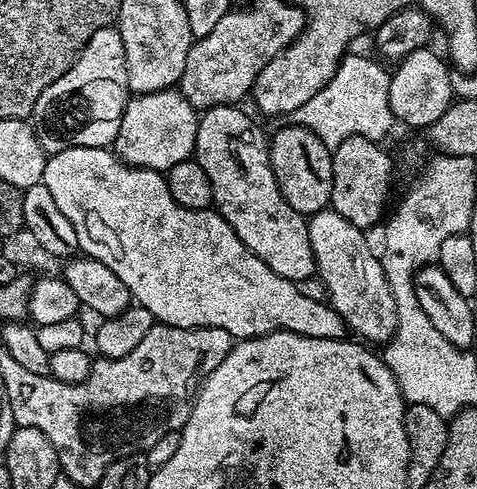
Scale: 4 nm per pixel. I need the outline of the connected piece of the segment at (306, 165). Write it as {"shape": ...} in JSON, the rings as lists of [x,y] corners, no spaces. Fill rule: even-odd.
{"shape":[[[286,123],[286,128],[281,128],[277,133],[272,133],[269,140],[269,161],[271,170],[275,174],[275,182],[291,210],[295,210],[303,217],[313,216],[316,212],[324,212],[330,207],[331,182],[333,181],[333,153],[330,148],[323,146],[323,142],[310,128],[301,124]]]}

